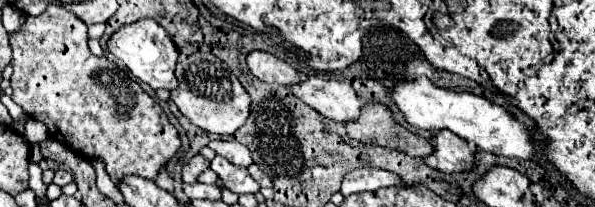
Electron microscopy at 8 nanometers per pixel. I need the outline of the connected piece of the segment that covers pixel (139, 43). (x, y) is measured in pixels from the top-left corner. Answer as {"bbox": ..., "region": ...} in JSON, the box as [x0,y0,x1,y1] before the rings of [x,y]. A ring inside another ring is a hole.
{"bbox":[109,19,179,91],"region":[[[141,19],[137,23],[131,25],[123,25],[121,29],[117,29],[113,33],[113,37],[109,39],[109,51],[121,59],[129,71],[139,77],[143,83],[147,83],[153,91],[157,89],[177,89],[177,79],[175,79],[175,63],[179,57],[177,47],[173,45],[173,41],[169,39],[169,35],[161,29],[159,23],[155,23],[153,19]]]}

